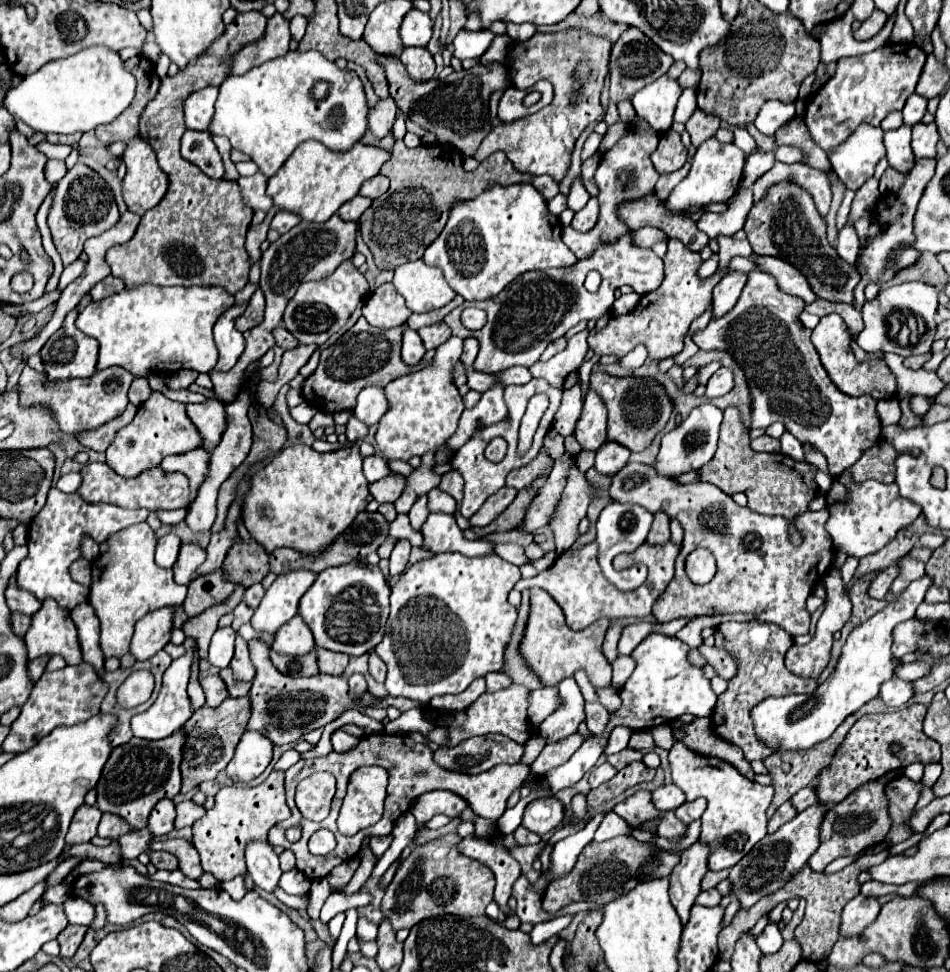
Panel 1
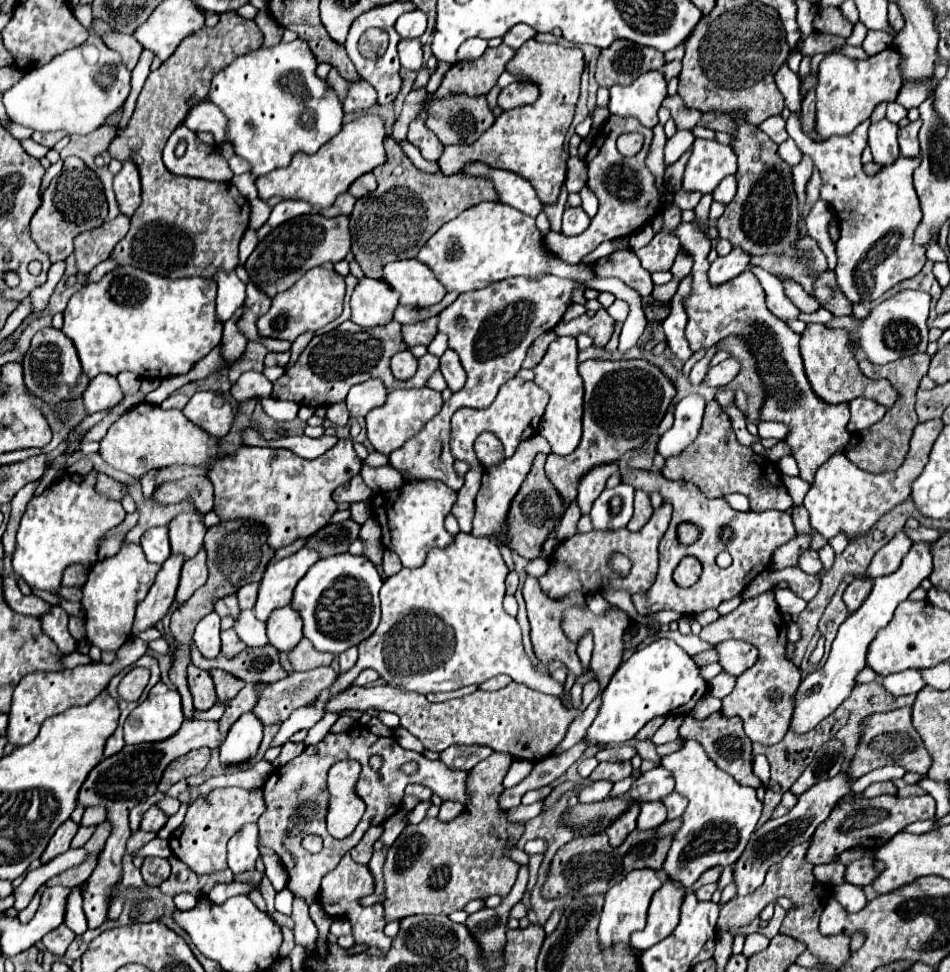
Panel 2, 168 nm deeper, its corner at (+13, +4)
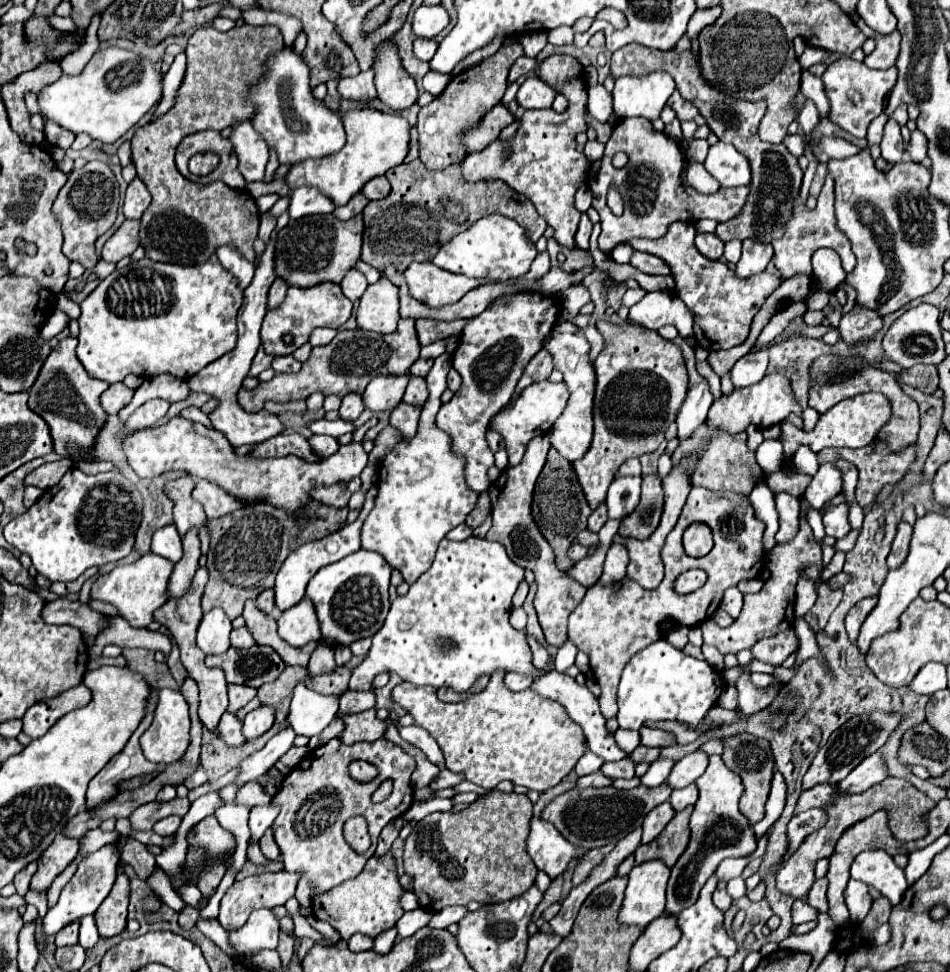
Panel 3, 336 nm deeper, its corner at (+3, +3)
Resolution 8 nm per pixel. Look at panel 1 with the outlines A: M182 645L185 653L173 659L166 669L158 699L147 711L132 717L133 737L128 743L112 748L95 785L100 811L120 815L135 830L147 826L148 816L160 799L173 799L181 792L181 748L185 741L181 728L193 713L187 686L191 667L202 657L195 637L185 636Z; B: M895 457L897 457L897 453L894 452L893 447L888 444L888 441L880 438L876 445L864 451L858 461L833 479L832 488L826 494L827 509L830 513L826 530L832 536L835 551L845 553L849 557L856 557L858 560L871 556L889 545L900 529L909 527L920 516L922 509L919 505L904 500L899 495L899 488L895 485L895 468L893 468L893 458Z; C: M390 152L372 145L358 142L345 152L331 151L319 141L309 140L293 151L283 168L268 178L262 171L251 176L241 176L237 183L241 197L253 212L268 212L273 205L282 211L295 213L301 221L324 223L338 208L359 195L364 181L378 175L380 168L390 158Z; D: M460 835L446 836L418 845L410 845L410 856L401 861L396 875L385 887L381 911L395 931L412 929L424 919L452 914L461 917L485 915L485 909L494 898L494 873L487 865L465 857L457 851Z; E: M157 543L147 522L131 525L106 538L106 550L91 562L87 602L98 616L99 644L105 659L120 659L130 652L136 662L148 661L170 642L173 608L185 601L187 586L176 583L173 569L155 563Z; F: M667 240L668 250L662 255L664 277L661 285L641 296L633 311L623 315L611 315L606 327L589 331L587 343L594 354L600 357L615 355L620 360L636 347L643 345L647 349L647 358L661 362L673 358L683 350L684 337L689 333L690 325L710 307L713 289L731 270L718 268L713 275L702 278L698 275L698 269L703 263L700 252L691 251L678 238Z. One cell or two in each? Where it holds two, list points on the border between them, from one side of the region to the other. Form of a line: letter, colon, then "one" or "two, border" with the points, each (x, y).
A: two, border (180, 730), (177, 729), (159, 739), (133, 736)
B: two, border (845, 472), (857, 482), (869, 479), (884, 483), (894, 482)
C: two, border (269, 178), (266, 182), (266, 193), (272, 199), (273, 204)
D: one
E: two, border (173, 607), (163, 606), (144, 614), (133, 626), (128, 647), (129, 651)
F: one

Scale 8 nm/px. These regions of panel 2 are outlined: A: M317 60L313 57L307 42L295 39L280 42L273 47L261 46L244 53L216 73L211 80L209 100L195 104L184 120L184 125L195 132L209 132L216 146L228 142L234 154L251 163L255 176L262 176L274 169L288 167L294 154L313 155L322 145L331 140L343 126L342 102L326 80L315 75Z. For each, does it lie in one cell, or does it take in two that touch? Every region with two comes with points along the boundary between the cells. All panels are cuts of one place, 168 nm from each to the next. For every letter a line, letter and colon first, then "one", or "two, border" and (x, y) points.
A: two, border (209, 100), (226, 116), (226, 141)

